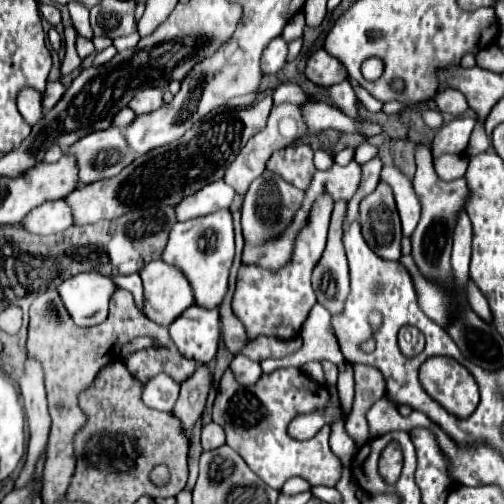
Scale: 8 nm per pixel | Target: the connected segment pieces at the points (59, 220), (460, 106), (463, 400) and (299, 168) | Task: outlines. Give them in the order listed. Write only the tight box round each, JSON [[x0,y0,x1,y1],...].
[[22,200,72,234],[436,90,468,116],[420,356,478,418],[266,144,316,190]]

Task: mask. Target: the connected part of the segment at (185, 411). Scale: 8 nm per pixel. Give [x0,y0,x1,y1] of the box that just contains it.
[174,366,212,444]

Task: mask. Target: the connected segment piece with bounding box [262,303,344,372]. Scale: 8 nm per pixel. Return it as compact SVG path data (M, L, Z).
M316 303L304 322L300 336L303 340L302 348L294 354L288 354L282 360L264 360L262 370L272 372L276 368L302 368L306 362L312 360L330 360L334 364L344 362L342 350L338 340L334 338L334 328L330 326L330 312L319 303Z

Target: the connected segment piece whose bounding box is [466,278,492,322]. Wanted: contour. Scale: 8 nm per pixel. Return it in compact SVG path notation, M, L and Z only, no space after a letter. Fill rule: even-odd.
M468 278L466 282L466 290L468 290L468 302L472 306L472 310L486 322L492 322L492 314L490 314L490 308L488 308L488 302L484 298L484 294L478 290L478 286Z

